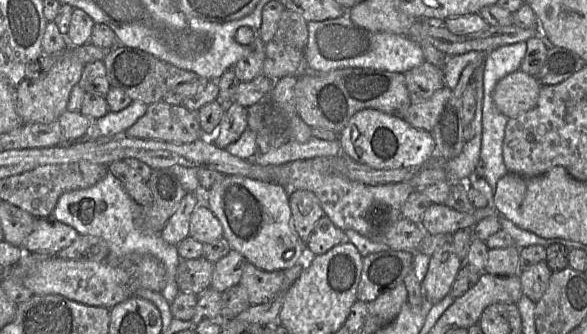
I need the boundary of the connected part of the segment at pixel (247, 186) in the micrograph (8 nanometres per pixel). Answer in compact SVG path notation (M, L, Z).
M225 175L208 191L208 208L222 224L224 238L232 250L242 254L255 267L268 271L288 270L297 263L303 263L308 258L307 244L299 237L292 225L289 195L283 186L262 182L238 175Z

